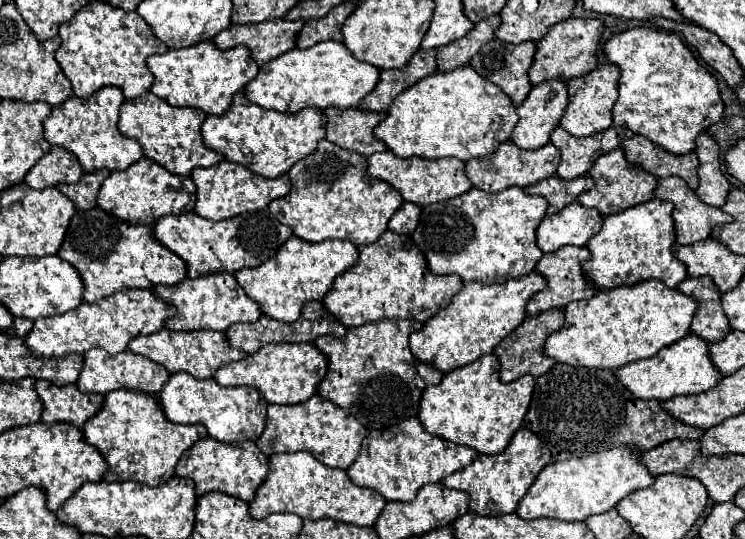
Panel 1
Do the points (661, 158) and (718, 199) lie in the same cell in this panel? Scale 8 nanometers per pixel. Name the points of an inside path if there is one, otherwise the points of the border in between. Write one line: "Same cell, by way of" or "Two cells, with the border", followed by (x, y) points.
Two cells, with the border (696, 151), (699, 160), (699, 186), (696, 191)

